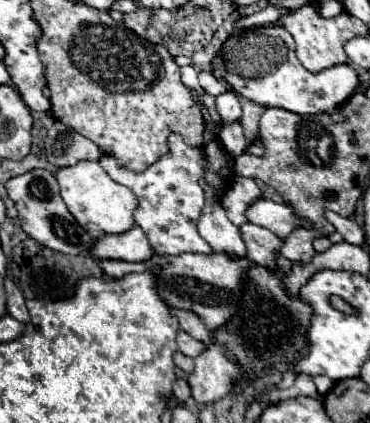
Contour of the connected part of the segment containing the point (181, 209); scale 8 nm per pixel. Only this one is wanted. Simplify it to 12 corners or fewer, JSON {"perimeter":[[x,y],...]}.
{"perimeter":[[176,134],[142,174],[98,164],[130,188],[156,254],[210,254],[196,230],[206,204],[204,148]]}

